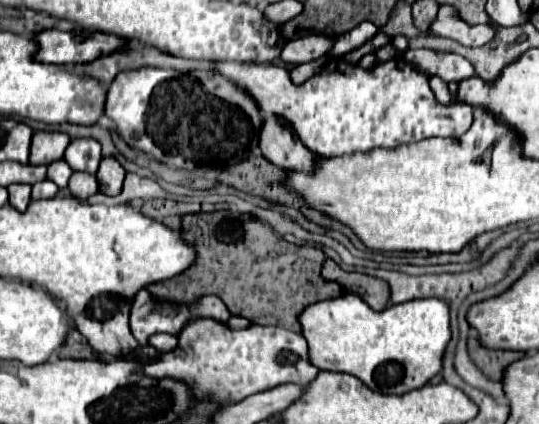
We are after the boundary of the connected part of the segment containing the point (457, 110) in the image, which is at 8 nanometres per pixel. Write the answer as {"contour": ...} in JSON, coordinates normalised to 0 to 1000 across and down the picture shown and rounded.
{"contour":[[[746,134],[724,139],[716,149],[694,153],[694,163],[672,163],[653,153],[638,139],[620,139],[601,153],[594,172],[564,191],[560,200],[545,200],[538,172],[527,158],[512,153],[479,153],[479,149],[386,149],[382,163],[393,163],[430,191],[442,210],[453,210],[479,248],[486,271],[516,271],[542,290],[545,309],[553,314],[557,333],[586,366],[620,370],[627,361],[653,361],[653,356],[686,356],[694,347],[738,347],[746,337],[783,333],[790,323],[853,323],[874,297],[874,259],[878,252],[844,241],[839,248],[820,248],[809,238],[790,172],[768,163]]]}

